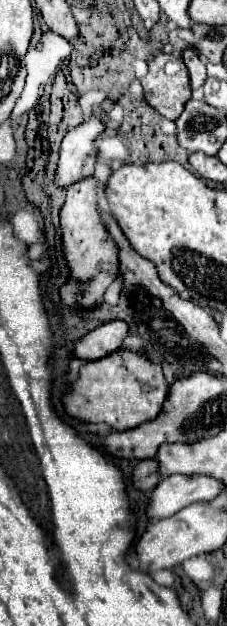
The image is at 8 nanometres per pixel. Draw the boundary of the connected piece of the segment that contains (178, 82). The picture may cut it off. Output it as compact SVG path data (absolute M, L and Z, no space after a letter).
M157 53L149 61L149 71L141 77L141 85L145 89L147 103L157 109L163 117L175 121L181 115L185 101L191 97L189 75L187 69L181 65L177 75L165 73L165 63L171 61L169 55Z

